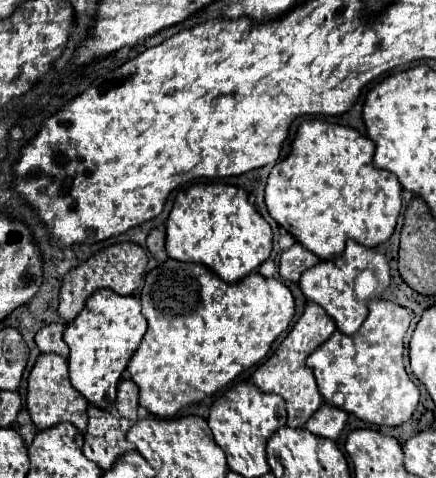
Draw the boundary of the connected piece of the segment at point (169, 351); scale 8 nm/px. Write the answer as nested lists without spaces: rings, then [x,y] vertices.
[[[172,258],[146,274],[140,300],[148,330],[128,362],[128,372],[140,388],[140,406],[160,418],[170,418],[176,410],[216,394],[240,372],[260,362],[294,316],[294,296],[288,286],[276,278],[264,278],[258,272],[252,272],[236,284],[228,284],[204,264]]]

